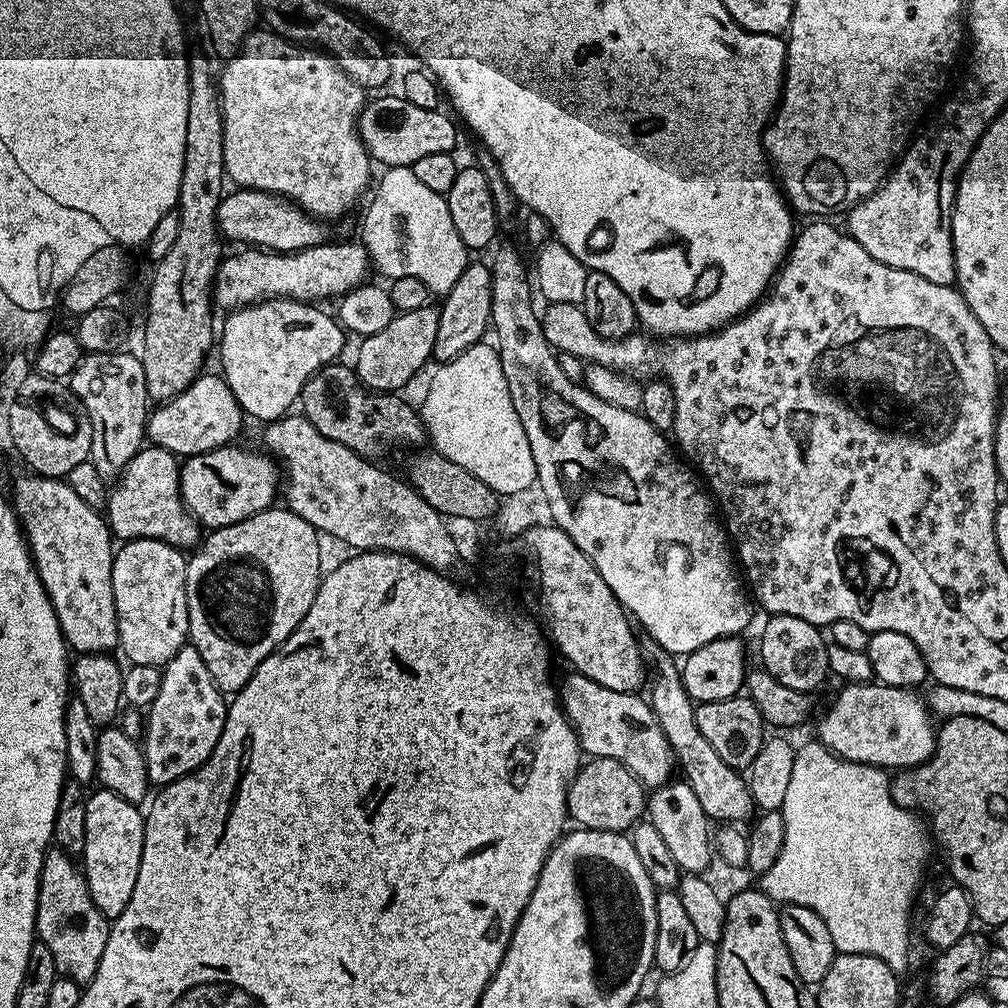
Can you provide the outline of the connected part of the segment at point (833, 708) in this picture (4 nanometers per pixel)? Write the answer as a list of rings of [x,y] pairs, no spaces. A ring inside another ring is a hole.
[[[879,682],[845,683],[820,720],[819,743],[850,762],[885,770],[917,768],[936,749],[937,725],[925,697],[911,688],[891,688]]]

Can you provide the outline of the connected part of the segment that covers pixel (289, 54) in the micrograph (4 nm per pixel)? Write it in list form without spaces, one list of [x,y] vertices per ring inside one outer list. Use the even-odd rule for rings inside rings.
[[[253,30],[249,32],[239,52],[227,61],[228,64],[218,76],[218,87],[220,90],[220,102],[224,110],[224,171],[233,185],[241,188],[253,188],[263,192],[272,192],[276,196],[284,196],[288,200],[295,200],[301,208],[312,213],[317,218],[329,218],[328,216],[340,216],[348,212],[360,200],[360,195],[368,188],[368,179],[372,176],[374,161],[369,156],[366,146],[360,137],[359,122],[360,112],[366,103],[365,89],[356,83],[342,71],[331,56],[313,50],[308,46],[293,44],[285,40],[278,33],[271,30]]]

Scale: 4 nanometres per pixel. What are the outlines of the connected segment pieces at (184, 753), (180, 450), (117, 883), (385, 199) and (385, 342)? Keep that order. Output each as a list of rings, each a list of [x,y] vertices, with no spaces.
[[[186,646],[178,650],[178,654],[174,654],[174,658],[163,665],[160,676],[158,696],[146,708],[148,721],[144,724],[144,740],[142,739],[148,782],[152,786],[169,784],[202,767],[206,758],[210,758],[214,746],[218,746],[218,738],[222,734],[222,726],[228,713],[225,693],[220,691],[214,678],[210,678],[210,670],[206,670],[206,662],[202,662],[202,654],[198,654],[196,648]]]
[[[208,375],[197,376],[196,381],[182,394],[149,411],[146,436],[155,447],[165,448],[178,458],[187,458],[231,445],[235,441],[232,439],[246,423],[244,411],[234,398],[230,386],[224,381],[223,375]]]
[[[96,790],[85,802],[85,848],[82,855],[82,871],[88,880],[88,889],[94,898],[94,906],[102,914],[115,918],[126,910],[130,894],[134,894],[134,882],[138,882],[138,866],[142,862],[145,813],[126,798],[107,790]]]
[[[394,167],[382,172],[383,176],[366,210],[362,222],[361,243],[368,252],[369,261],[388,280],[402,277],[416,277],[425,282],[428,290],[438,296],[445,296],[457,284],[462,271],[470,262],[470,250],[462,242],[454,220],[450,217],[447,199],[443,193],[429,190],[415,177],[412,168]]]
[[[432,304],[421,309],[397,313],[394,321],[384,330],[365,337],[359,343],[361,346],[354,367],[360,381],[372,391],[391,393],[401,391],[400,388],[404,387],[425,362],[431,359],[439,325],[440,310]]]

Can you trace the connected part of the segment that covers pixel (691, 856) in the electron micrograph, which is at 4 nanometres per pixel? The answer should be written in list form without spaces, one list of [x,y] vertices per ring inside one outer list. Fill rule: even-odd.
[[[676,783],[663,784],[647,797],[646,816],[655,829],[662,834],[662,839],[666,842],[671,857],[680,867],[681,873],[704,874],[709,871],[710,863],[714,858],[714,846],[710,841],[710,832],[708,836],[710,821],[707,814],[702,810],[701,804],[698,803],[698,797],[694,795],[694,790],[690,790],[688,783]]]

